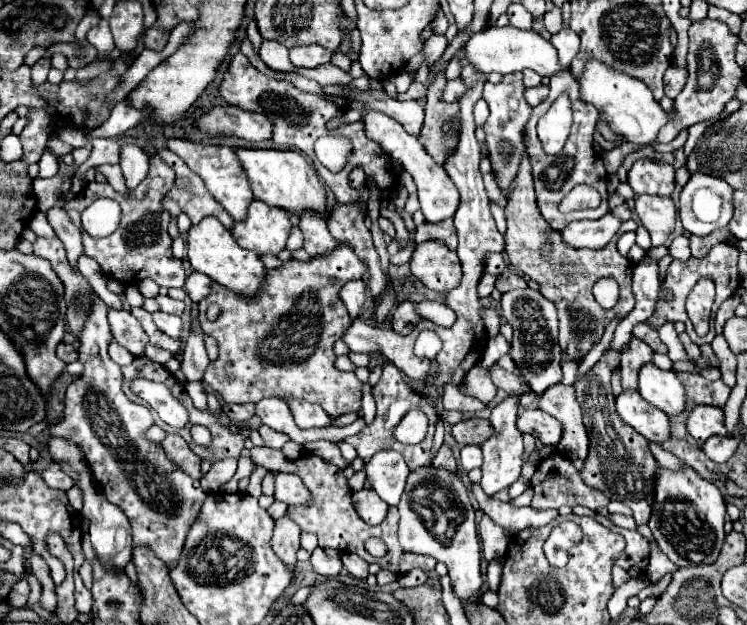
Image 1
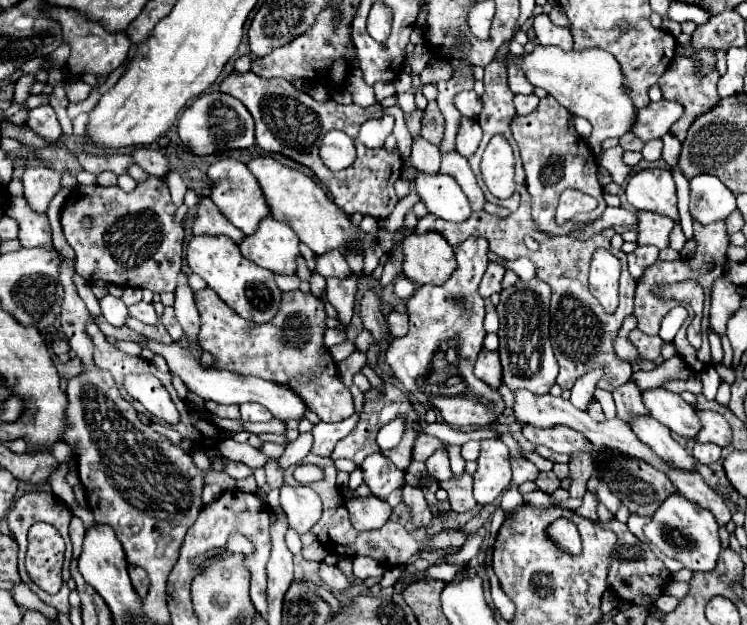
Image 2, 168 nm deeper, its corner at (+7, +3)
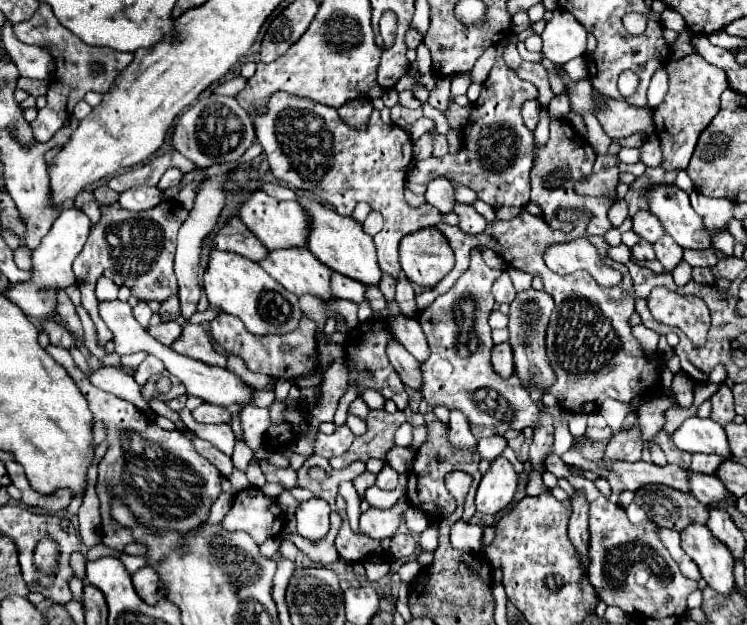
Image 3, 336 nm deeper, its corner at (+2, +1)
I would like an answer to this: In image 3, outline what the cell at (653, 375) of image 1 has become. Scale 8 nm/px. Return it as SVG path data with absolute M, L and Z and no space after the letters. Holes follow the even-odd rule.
M689 417L673 433L673 441L679 449L689 453L717 453L729 457L727 435L719 423L703 417Z

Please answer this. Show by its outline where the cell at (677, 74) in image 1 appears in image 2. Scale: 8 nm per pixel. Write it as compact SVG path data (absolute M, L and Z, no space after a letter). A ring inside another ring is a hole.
M674 57L674 59L672 59L672 65L670 65L670 67L664 71L664 75L660 77L658 85L660 85L662 93L664 93L664 99L668 99L668 101L678 101L678 103L684 107L684 115L682 115L682 117L672 125L672 129L670 129L670 133L672 133L678 141L684 141L684 139L686 139L686 131L688 131L688 127L692 125L692 121L694 121L696 117L704 115L706 111L712 111L712 109L718 105L718 101L720 101L718 91L716 91L718 79L720 79L720 73L716 71L716 67L710 69L708 73L704 73L704 75L700 77L700 75L696 73L696 61L690 59L690 57Z

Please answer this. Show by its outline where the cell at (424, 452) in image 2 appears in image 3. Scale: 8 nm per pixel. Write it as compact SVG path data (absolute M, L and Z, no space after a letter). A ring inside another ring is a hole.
M393 447L387 453L387 463L397 471L397 473L407 473L409 465L413 465L413 457L417 455L417 451L413 451L411 447Z

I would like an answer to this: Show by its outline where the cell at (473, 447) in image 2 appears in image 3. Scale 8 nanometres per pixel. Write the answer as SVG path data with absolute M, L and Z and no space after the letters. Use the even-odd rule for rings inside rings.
M487 437L487 439L479 439L477 443L477 451L481 459L487 459L487 461L493 461L495 457L499 457L505 447L507 447L505 437Z

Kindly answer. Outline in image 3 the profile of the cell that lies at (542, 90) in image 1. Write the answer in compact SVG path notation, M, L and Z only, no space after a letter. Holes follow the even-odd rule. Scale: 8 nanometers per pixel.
M533 99L533 101L527 101L523 105L523 121L527 125L527 129L535 129L537 127L537 121L539 121L539 103Z

